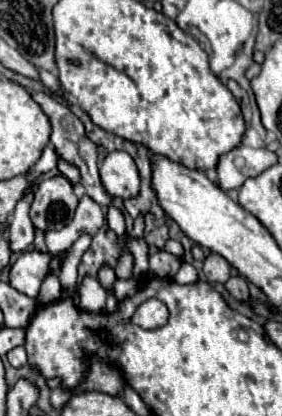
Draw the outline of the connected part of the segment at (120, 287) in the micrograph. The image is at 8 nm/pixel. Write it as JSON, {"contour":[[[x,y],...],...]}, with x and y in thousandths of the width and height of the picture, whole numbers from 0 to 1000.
{"contour":[[[450,671],[450,675],[408,675],[401,685],[401,700],[415,709],[415,719],[443,719],[443,714],[465,714],[479,704],[479,690],[493,685],[493,675],[479,680],[479,671]]]}

